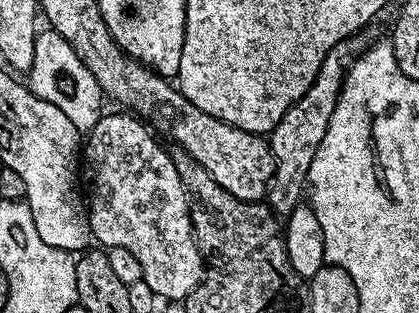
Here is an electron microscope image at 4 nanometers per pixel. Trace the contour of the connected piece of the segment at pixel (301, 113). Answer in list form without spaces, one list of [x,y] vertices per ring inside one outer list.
[[[355,34],[332,46],[310,89],[286,111],[284,118],[280,118],[280,122],[276,122],[276,126],[268,133],[274,159],[274,178],[268,189],[268,204],[275,213],[289,214],[303,203],[304,189],[307,187],[306,175],[320,142],[324,142],[324,134],[328,134],[332,110],[336,110],[336,102],[342,97],[342,84],[346,81],[347,71],[371,43],[371,37],[366,37],[366,34]]]

